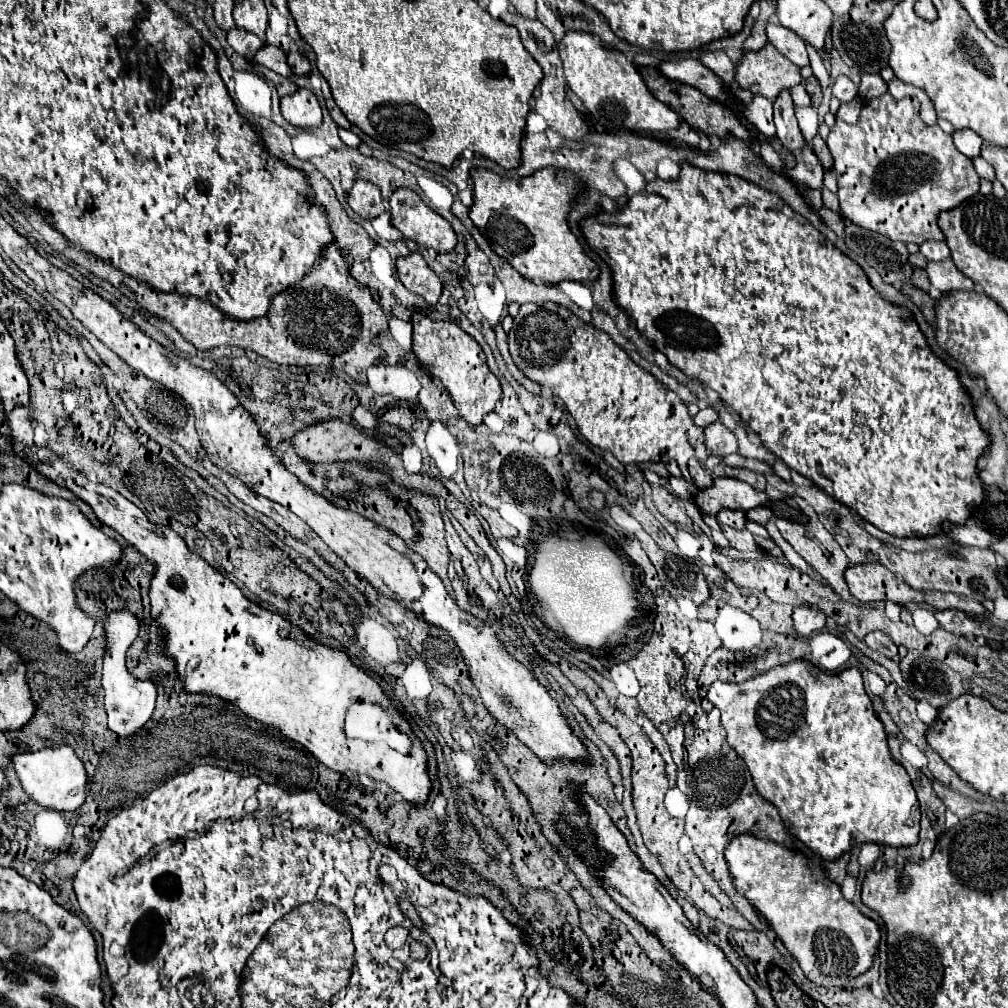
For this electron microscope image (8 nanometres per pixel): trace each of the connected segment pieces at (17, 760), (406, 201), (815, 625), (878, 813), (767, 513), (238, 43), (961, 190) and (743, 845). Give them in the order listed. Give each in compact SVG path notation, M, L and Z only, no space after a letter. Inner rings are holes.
M70 746L42 748L36 752L18 752L10 756L10 766L16 770L24 792L40 806L60 810L60 812L76 810L82 806L86 794L84 792L86 770Z
M398 188L390 196L390 212L392 224L404 234L406 240L434 248L438 254L454 250L456 234L450 222L426 206L416 192Z
M810 606L794 608L792 620L794 620L794 628L800 636L810 636L824 628L824 612L812 610Z
M794 660L792 664L784 664L780 668L772 668L748 682L742 684L726 684L726 682L714 682L708 690L708 700L720 710L722 714L722 726L728 734L728 744L736 750L736 754L740 754L752 774L754 786L758 790L758 794L762 798L766 798L768 802L772 802L778 812L780 818L788 830L788 834L806 844L814 854L818 854L822 860L838 860L844 852L850 852L854 846L860 844L888 844L888 846L912 846L918 842L918 824L920 824L920 808L918 808L918 800L916 800L916 792L912 788L912 782L906 774L906 770L896 764L888 752L888 744L886 744L886 732L882 722L878 720L872 702L868 698L868 694L864 692L864 684L862 684L862 676L858 668L848 668L840 674L824 674L820 672L814 664L806 662L806 660Z
M760 506L760 508L754 508L754 510L746 512L746 518L754 520L754 522L758 522L762 526L766 526L766 522L772 518L772 510L770 510L770 506Z
M234 28L228 32L228 44L234 48L234 52L246 56L248 60L254 58L254 54L262 48L262 42L258 36L252 36L250 32L244 32L240 28Z
M888 92L880 98L874 98L870 102L866 102L862 106L862 112L860 112L860 118L858 118L858 124L850 126L850 124L844 124L844 122L836 122L834 128L830 128L830 136L826 138L826 144L828 144L828 150L834 158L834 166L832 166L832 172L836 174L836 180L838 180L838 198L840 198L840 212L846 220L850 220L852 224L864 228L864 230L870 230L870 232L876 232L876 234L882 234L890 240L900 240L900 242L916 242L916 244L922 244L924 240L944 240L944 234L940 232L936 220L938 220L938 214L942 210L950 210L954 208L956 204L964 202L968 196L974 196L980 188L980 176L976 174L974 166L972 166L972 160L960 152L956 152L956 146L952 144L952 136L942 132L938 128L938 124L934 126L928 126L920 120L918 116L918 110L920 110L920 102L916 98L902 98L902 100L894 100L892 96L888 96Z
M750 834L734 836L724 850L724 858L728 862L728 872L734 888L746 900L750 900L756 912L770 924L770 928L782 940L786 950L796 958L804 976L812 984L826 988L846 988L852 978L864 974L872 966L872 956L880 940L878 926L870 918L866 918L852 902L848 902L842 896L840 886L830 882L826 872L810 858L772 840L756 840Z

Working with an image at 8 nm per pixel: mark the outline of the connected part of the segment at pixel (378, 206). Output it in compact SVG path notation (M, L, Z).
M356 180L352 190L348 192L350 208L364 220L372 220L384 212L384 200L380 190L366 180Z

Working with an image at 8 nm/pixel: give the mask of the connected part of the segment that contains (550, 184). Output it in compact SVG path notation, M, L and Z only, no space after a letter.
M472 168L474 204L470 220L488 240L490 248L508 260L528 280L542 282L592 282L598 276L598 266L582 252L576 236L568 230L566 214L572 196L580 190L580 182L562 170L542 168L526 178L500 178L492 170Z

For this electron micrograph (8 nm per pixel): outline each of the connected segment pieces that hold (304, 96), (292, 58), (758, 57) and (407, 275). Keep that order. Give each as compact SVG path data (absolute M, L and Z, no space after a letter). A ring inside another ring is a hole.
M296 90L292 96L282 98L280 110L284 120L292 126L318 128L322 124L320 102L310 90Z
M292 48L288 52L288 64L296 76L308 76L310 74L310 62L296 48Z
M770 42L758 52L744 52L736 64L736 84L752 94L768 98L770 102L776 100L782 88L790 90L800 82L798 68Z
M418 252L400 256L396 260L396 270L400 282L408 292L422 296L430 306L438 304L438 298L442 294L442 282Z

